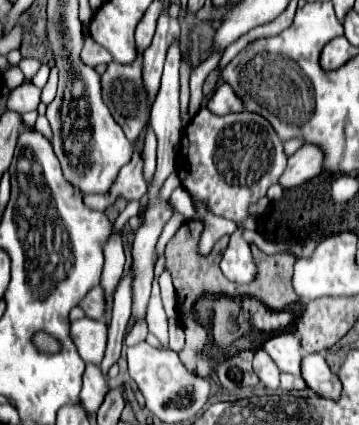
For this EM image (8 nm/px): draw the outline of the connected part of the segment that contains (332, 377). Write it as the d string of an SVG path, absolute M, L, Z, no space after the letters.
M308 354L302 358L302 378L310 390L324 398L336 400L342 392L338 376L330 370L330 366L320 354Z

